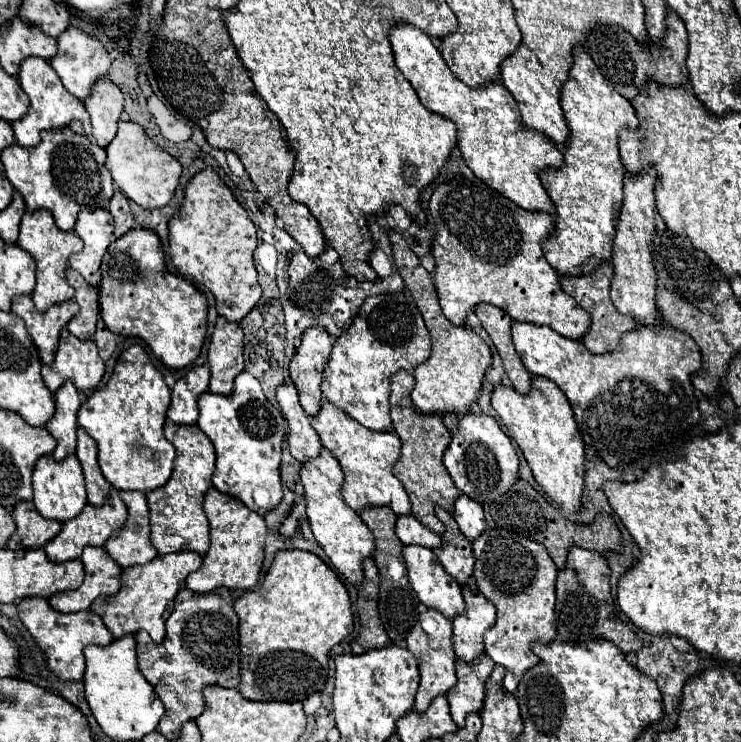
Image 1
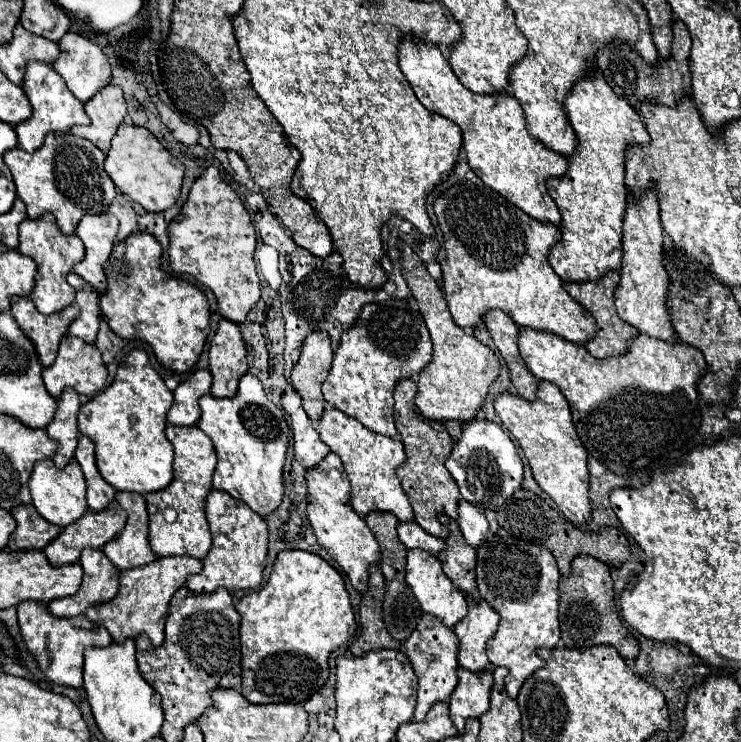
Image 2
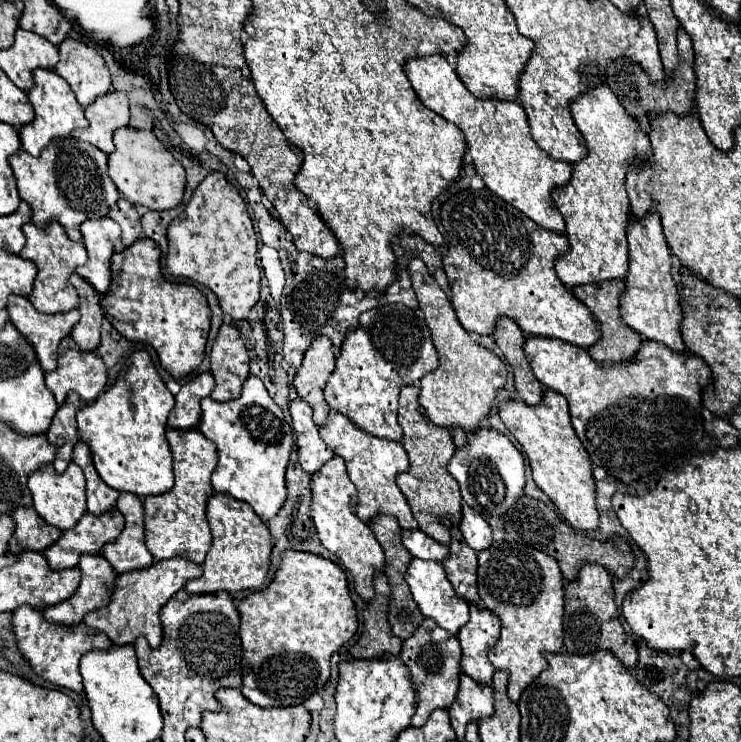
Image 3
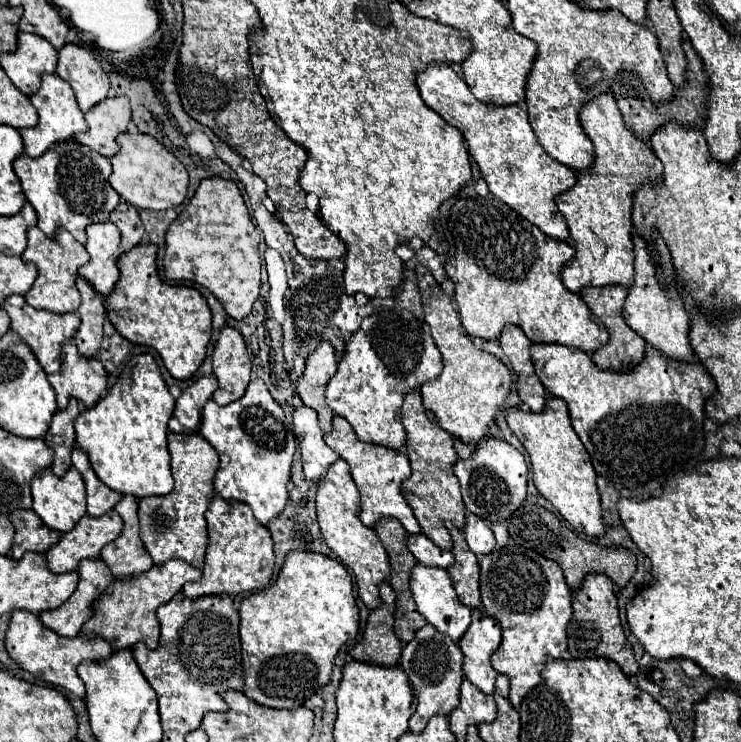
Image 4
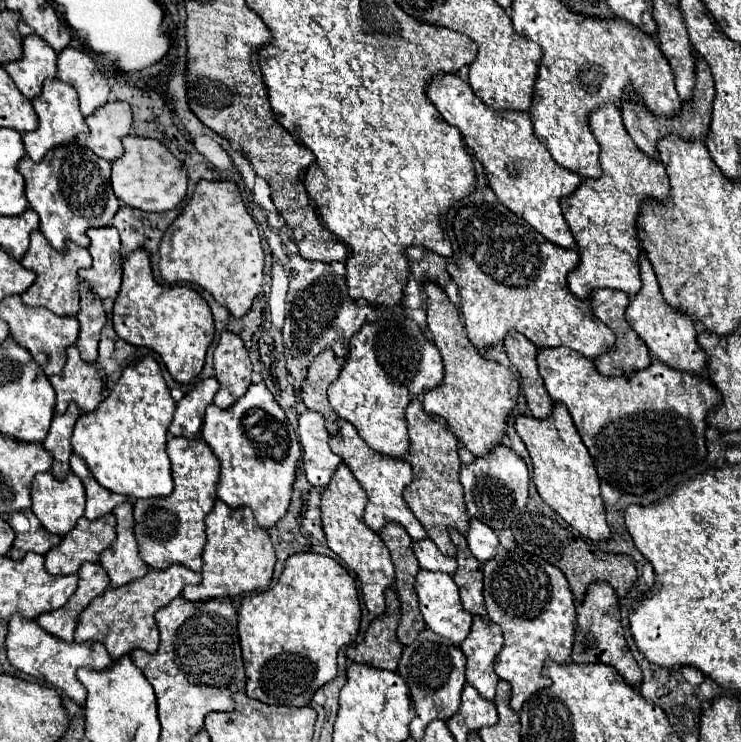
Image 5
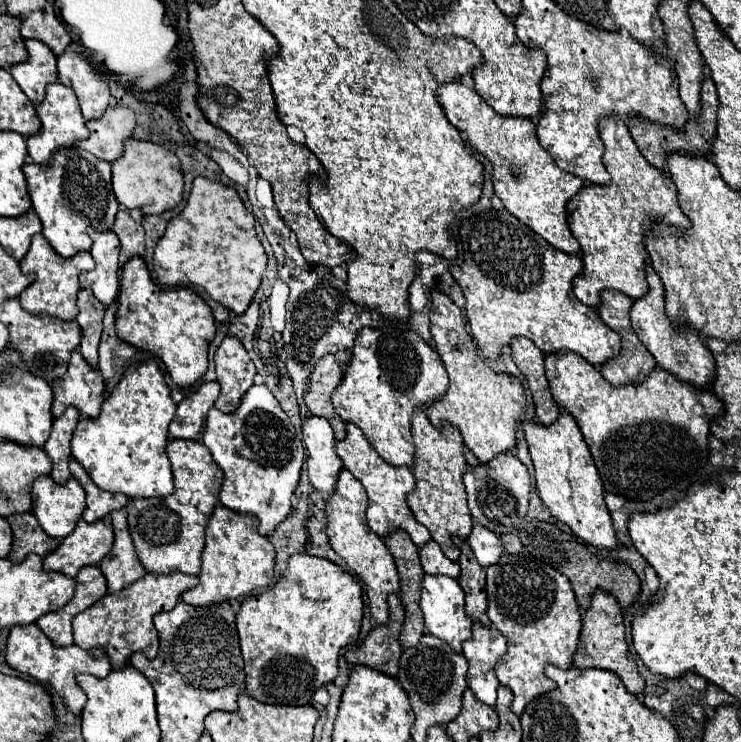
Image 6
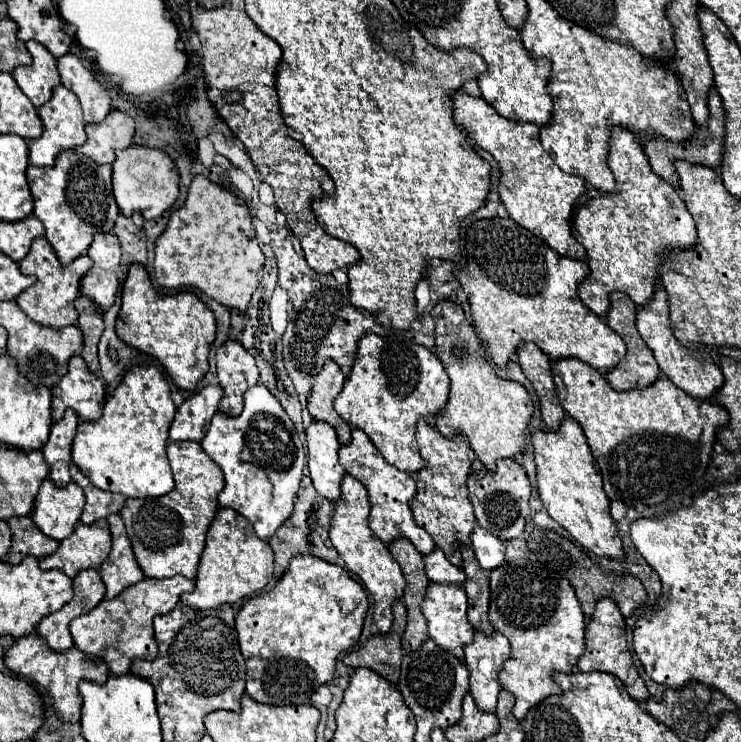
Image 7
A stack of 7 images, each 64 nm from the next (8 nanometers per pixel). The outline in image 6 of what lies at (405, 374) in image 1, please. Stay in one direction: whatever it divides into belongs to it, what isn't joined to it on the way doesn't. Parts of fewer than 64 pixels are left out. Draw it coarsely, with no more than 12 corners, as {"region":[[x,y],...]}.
{"region":[[412,412],[406,502],[450,560],[472,530],[460,432]]}

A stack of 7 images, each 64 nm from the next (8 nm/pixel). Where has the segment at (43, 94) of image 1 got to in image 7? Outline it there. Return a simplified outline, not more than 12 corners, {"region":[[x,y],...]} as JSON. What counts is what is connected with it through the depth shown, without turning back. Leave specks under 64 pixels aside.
{"region":[[62,84],[40,106],[44,132],[28,146],[32,166],[86,142],[74,92]]}

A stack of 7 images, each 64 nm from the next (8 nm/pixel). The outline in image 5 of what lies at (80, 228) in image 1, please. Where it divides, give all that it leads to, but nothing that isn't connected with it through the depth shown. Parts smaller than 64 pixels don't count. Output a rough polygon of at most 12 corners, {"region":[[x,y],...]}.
{"region":[[90,228],[92,266],[78,276],[102,300],[114,298],[122,276],[118,230]]}

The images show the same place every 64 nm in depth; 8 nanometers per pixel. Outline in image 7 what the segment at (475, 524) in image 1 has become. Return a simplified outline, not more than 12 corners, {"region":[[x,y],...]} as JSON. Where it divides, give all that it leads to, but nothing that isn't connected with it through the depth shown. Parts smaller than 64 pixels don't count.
{"region":[[474,528],[470,540],[484,570],[504,562],[502,540]]}

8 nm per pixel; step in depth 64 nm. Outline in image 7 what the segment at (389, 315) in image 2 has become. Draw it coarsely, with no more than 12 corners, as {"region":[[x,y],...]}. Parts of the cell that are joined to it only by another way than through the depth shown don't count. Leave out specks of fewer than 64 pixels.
{"region":[[366,332],[334,410],[398,470],[450,380],[410,332]]}

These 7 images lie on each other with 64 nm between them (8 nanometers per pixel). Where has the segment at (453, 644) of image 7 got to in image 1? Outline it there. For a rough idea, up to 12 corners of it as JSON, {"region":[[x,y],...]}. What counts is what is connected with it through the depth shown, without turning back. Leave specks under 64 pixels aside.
{"region":[[404,546],[420,602],[450,620],[464,608],[460,584],[434,552]]}

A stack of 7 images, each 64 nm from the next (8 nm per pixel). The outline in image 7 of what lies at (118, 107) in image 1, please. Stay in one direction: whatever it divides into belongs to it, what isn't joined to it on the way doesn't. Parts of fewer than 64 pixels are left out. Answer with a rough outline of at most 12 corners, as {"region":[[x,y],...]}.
{"region":[[112,110],[86,124],[88,140],[76,148],[98,164],[112,164],[128,148],[134,120]]}

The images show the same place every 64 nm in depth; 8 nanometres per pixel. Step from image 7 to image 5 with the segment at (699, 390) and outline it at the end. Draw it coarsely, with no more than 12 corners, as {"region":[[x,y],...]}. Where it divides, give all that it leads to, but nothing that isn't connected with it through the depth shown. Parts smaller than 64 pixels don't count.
{"region":[[640,250],[640,292],[626,320],[650,354],[702,374],[706,354],[688,314],[662,298]]}

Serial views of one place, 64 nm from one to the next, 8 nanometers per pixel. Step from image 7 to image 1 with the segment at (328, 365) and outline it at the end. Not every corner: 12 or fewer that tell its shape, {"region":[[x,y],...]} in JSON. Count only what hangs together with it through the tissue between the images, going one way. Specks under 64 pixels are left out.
{"region":[[314,326],[290,362],[290,378],[308,416],[324,400],[320,380],[330,334]]}

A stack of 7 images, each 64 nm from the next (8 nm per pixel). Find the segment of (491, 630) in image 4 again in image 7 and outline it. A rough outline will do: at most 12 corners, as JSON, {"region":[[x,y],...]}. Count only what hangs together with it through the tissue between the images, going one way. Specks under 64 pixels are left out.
{"region":[[476,632],[464,648],[470,694],[496,710],[498,668],[510,658],[504,634]]}

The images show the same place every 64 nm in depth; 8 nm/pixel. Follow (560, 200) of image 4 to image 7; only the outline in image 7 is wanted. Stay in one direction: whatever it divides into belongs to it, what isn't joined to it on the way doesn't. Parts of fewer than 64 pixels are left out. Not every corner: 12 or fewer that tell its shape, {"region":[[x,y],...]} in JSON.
{"region":[[610,128],[612,192],[572,218],[586,250],[580,300],[644,306],[660,254],[696,244],[680,192],[638,138]]}

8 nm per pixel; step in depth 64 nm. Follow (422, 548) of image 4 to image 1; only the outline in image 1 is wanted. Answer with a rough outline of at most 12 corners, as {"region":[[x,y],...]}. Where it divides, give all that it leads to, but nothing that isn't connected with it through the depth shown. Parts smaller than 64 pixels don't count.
{"region":[[412,514],[398,516],[396,536],[402,544],[430,550],[442,544],[440,536]]}

